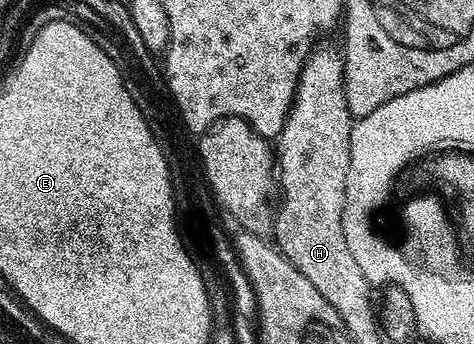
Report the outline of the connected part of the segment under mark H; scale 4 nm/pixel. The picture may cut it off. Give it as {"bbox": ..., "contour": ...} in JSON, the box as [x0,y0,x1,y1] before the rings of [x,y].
{"bbox":[273,46,373,303],"contour":[[[316,46],[299,74],[295,102],[277,140],[277,183],[283,204],[278,204],[273,219],[273,237],[283,256],[313,281],[313,289],[325,301],[335,303],[339,299],[367,299],[373,288],[349,254],[341,229],[353,116],[345,97],[342,50],[323,46]]]}

